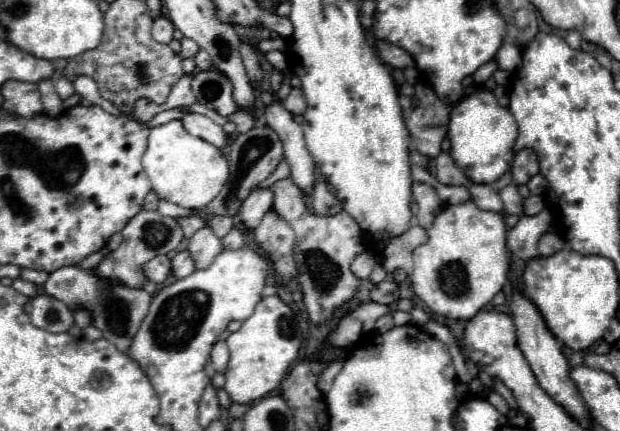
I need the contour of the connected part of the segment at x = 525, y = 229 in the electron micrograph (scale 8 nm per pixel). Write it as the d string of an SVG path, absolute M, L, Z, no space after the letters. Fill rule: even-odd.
M549 209L541 211L539 215L533 215L533 217L527 217L523 215L519 219L519 223L509 229L507 233L507 247L513 255L529 261L533 257L537 257L537 241L539 237L549 229L551 225L551 213Z

